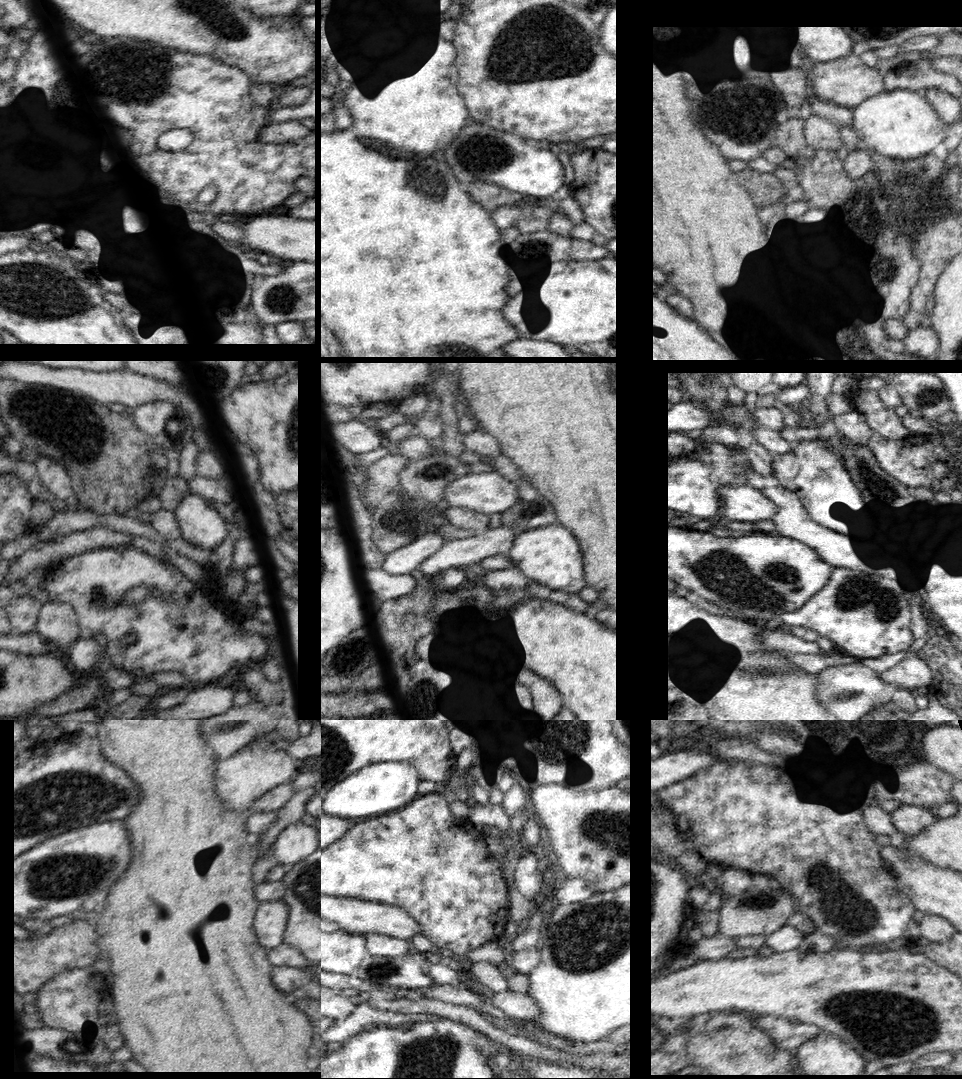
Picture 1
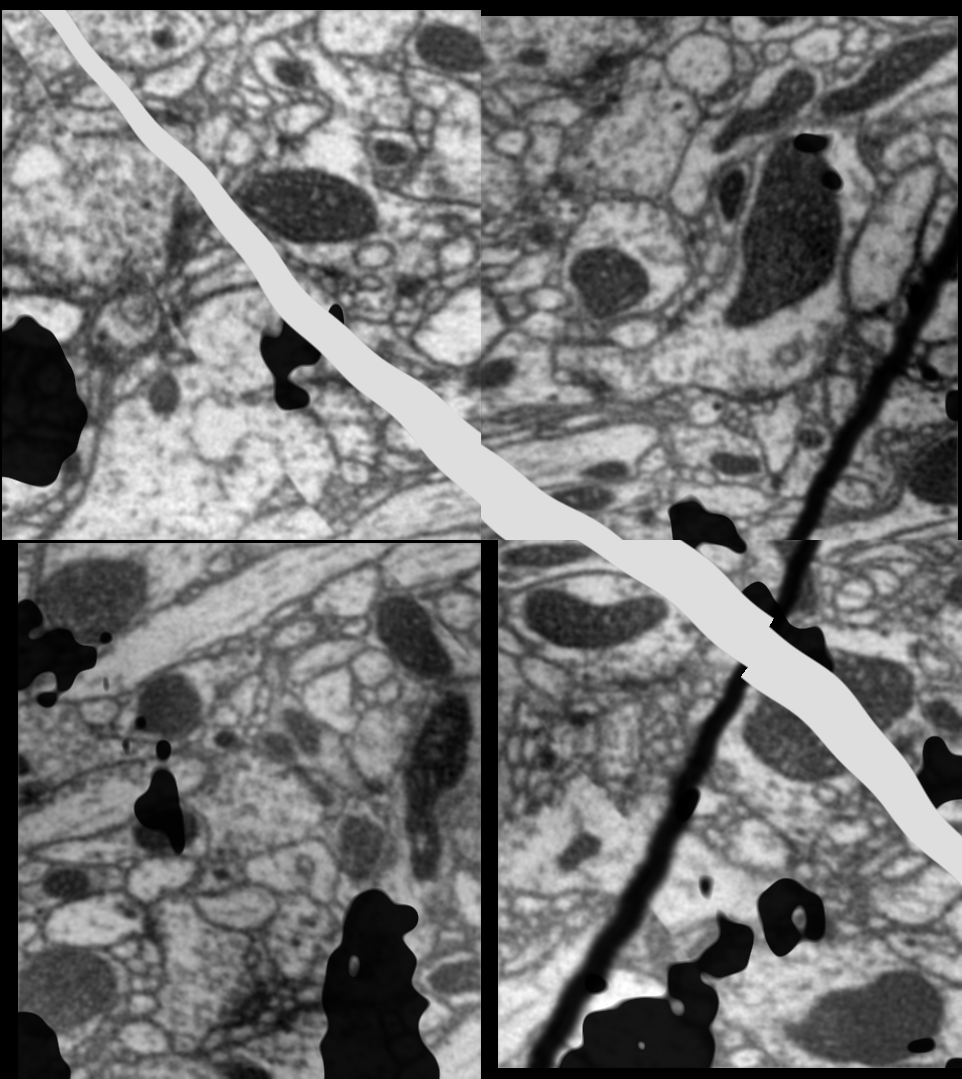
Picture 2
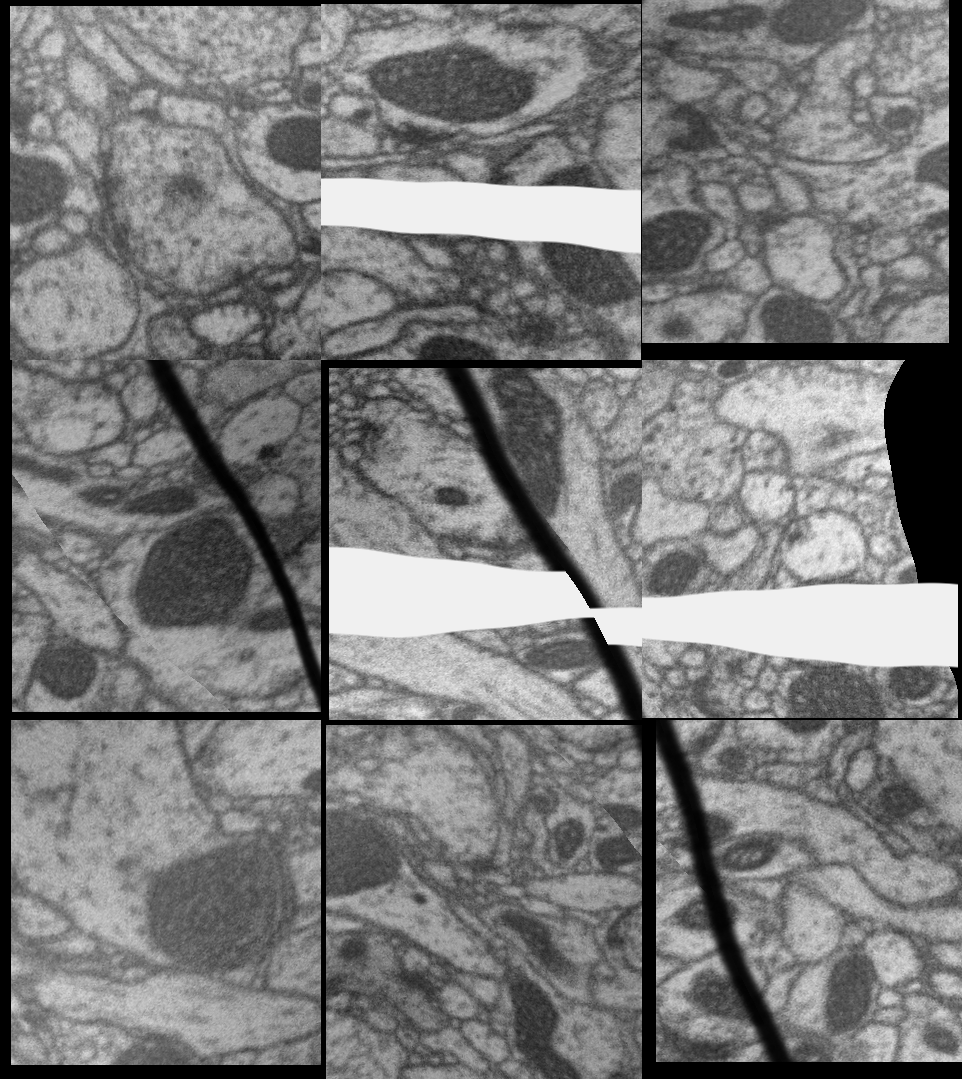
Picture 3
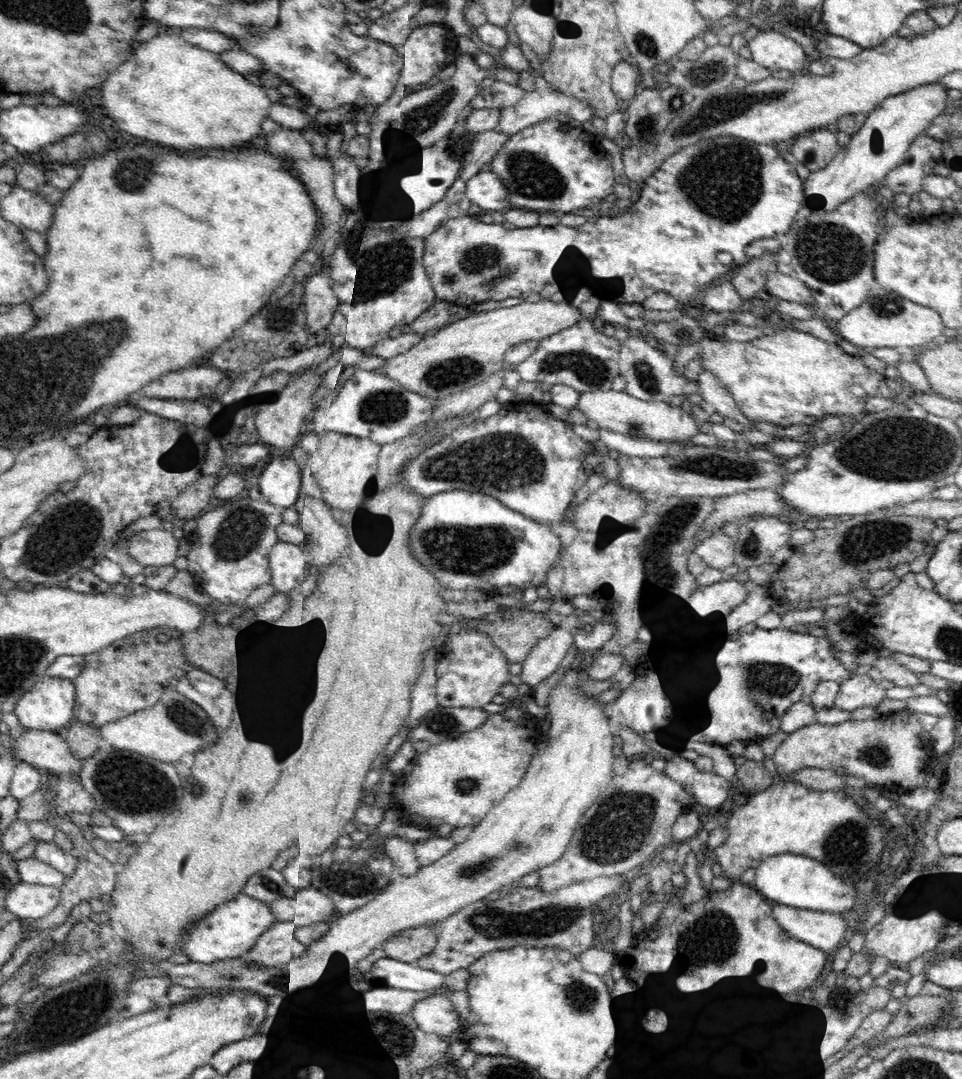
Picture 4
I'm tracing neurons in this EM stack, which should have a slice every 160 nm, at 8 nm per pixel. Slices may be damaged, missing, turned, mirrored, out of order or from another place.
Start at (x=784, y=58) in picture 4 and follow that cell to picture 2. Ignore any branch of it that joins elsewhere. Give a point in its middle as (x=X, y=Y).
(x=820, y=46)

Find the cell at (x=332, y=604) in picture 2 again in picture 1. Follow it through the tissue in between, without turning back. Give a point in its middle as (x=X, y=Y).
(x=294, y=845)

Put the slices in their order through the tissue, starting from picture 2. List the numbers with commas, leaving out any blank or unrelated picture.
2, 3, 4, 1

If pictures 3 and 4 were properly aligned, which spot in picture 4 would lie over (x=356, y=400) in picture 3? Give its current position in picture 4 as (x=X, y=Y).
(x=548, y=685)

